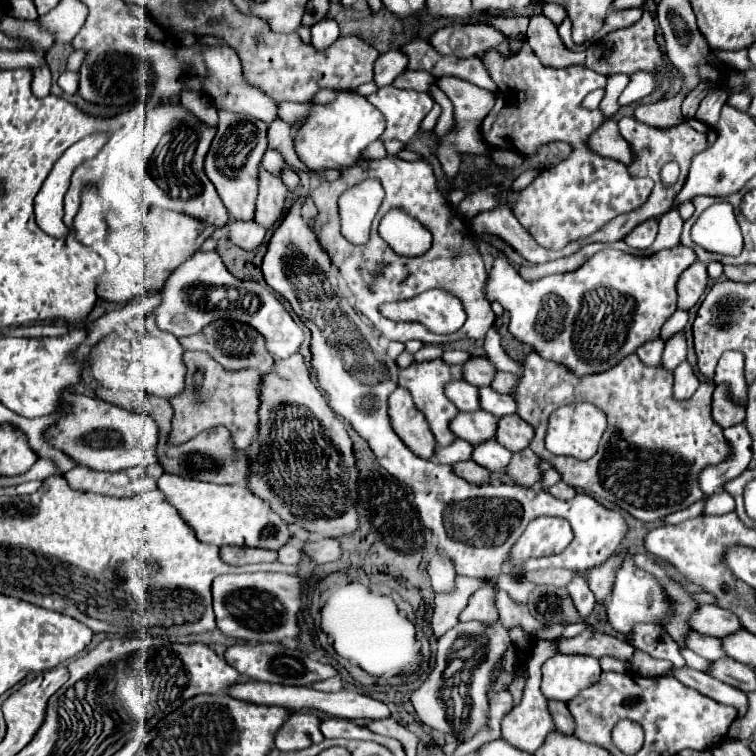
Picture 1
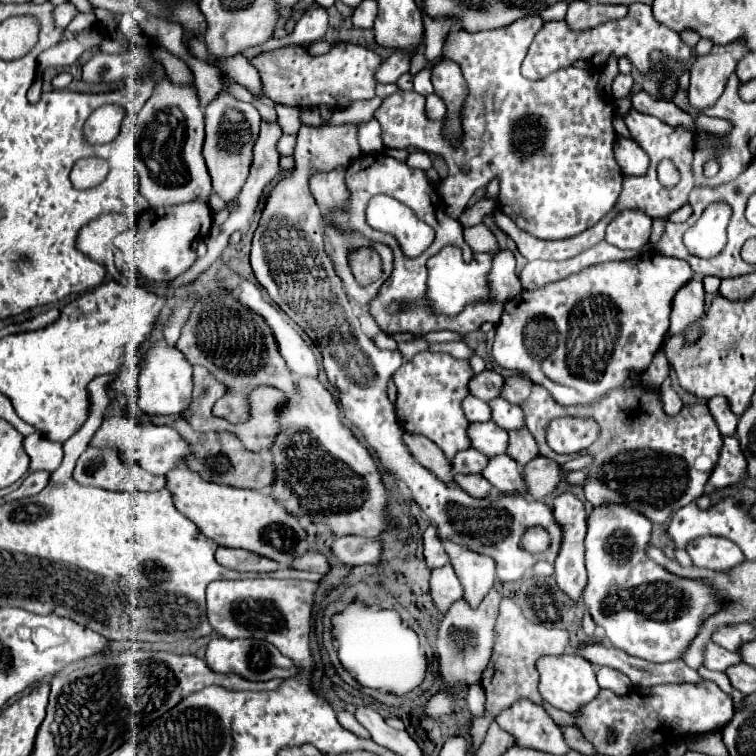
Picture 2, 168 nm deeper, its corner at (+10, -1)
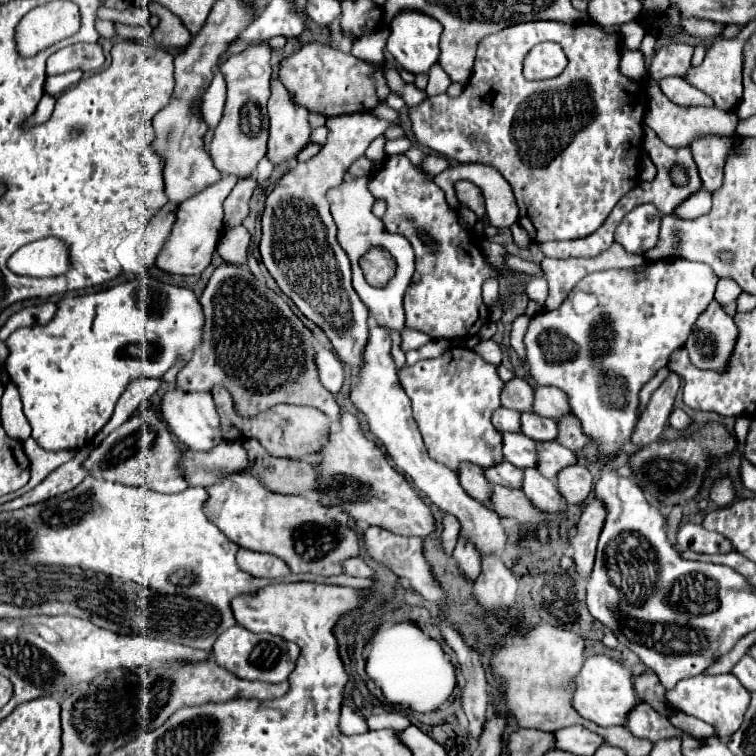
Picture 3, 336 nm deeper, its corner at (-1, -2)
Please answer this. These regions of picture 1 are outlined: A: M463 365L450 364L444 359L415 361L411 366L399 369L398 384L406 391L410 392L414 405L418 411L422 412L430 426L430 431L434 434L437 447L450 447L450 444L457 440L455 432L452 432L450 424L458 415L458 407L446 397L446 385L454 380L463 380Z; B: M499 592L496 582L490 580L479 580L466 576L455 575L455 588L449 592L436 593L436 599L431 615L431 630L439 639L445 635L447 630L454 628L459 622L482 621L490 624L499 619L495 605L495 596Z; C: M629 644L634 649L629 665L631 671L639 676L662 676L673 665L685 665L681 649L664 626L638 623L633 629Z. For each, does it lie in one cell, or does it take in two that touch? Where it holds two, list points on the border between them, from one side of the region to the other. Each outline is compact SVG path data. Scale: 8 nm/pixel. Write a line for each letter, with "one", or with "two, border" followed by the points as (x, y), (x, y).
A: one
B: two, border (482, 580), (469, 596), (467, 603), (459, 613), (459, 621)
C: two, border (634, 650), (640, 648), (654, 657), (667, 659), (673, 664)

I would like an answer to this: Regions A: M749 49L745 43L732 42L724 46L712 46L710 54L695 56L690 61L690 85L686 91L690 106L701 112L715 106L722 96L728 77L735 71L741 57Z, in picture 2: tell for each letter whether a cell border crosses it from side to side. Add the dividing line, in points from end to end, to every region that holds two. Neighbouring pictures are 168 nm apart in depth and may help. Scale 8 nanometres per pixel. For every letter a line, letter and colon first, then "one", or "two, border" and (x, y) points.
A: one

